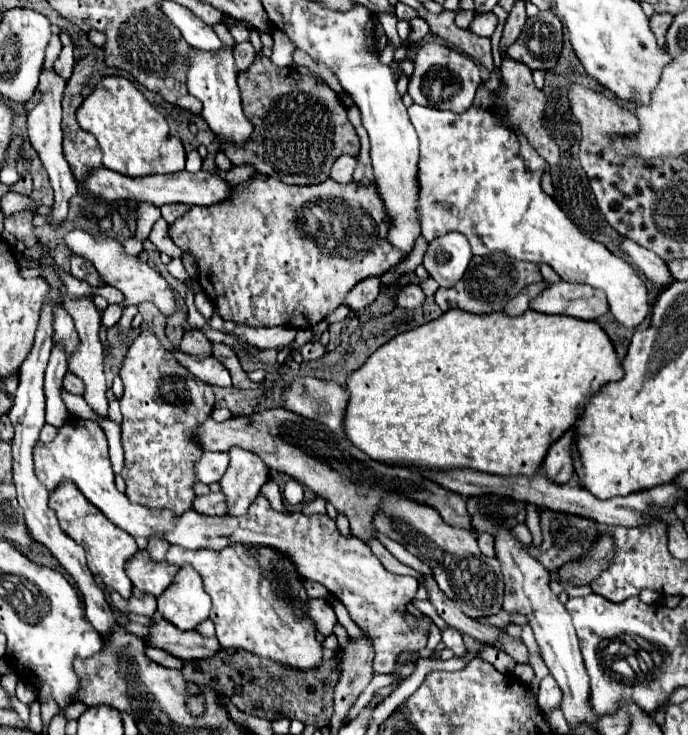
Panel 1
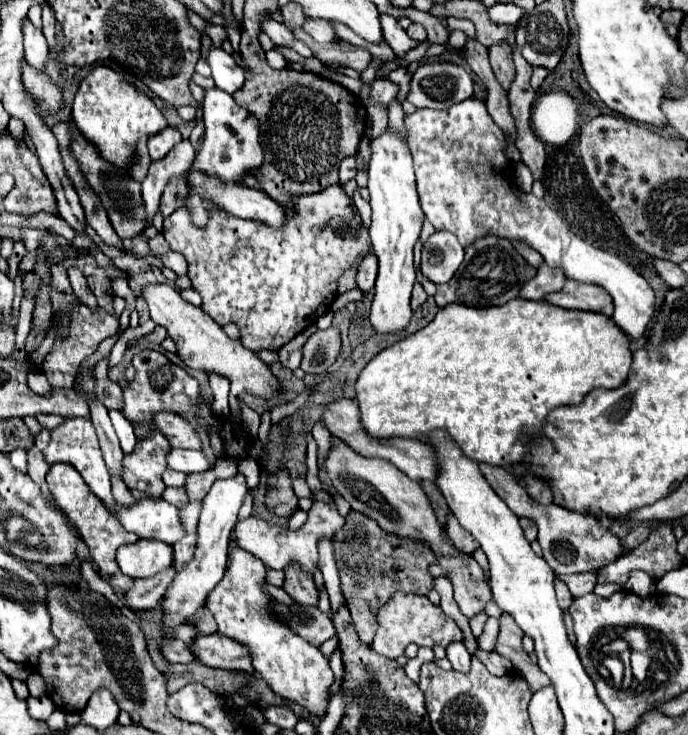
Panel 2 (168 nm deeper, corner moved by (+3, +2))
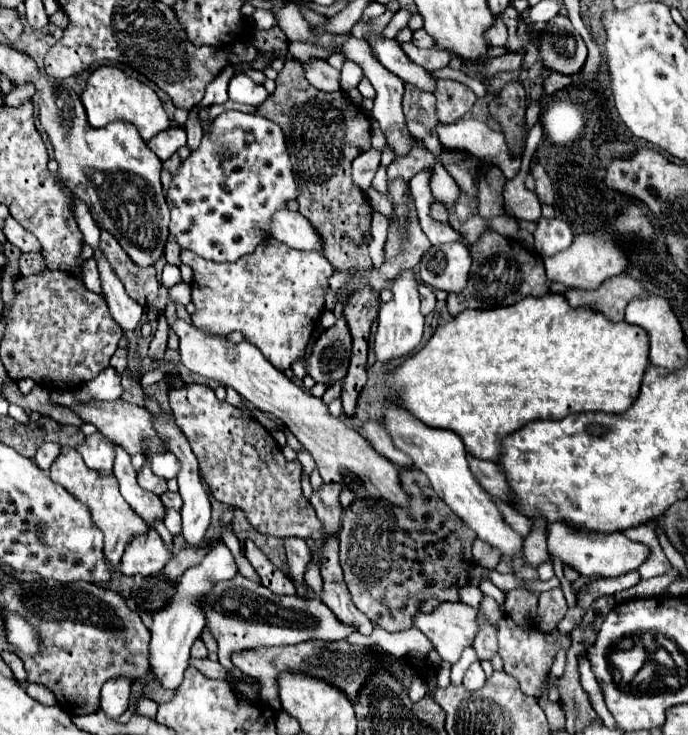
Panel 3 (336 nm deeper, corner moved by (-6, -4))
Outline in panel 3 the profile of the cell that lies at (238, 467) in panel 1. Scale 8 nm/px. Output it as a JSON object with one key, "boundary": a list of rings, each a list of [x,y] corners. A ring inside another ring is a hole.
{"boundary":[[[217,539],[203,561],[189,569],[181,581],[177,583],[177,591],[171,597],[171,601],[157,613],[153,613],[153,625],[151,625],[151,645],[149,645],[149,661],[151,671],[155,673],[155,679],[161,681],[163,687],[175,689],[183,681],[183,673],[189,665],[189,651],[195,639],[201,635],[205,627],[205,609],[203,599],[213,591],[213,587],[221,581],[229,581],[237,575],[237,565],[233,559],[233,553],[223,543],[223,539]]]}

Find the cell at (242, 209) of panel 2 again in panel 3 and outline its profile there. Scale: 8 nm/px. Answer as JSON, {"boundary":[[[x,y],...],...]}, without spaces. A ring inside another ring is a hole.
{"boundary":[[[289,209],[275,211],[269,221],[269,229],[277,241],[293,249],[321,251],[321,239],[317,237],[317,231],[299,211],[289,211]]]}

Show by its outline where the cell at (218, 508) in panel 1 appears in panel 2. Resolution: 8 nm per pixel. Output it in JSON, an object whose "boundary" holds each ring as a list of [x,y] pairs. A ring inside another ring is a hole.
{"boundary":[[[166,487],[166,493],[162,495],[162,499],[176,505],[176,507],[182,507],[188,501],[188,497],[184,493],[184,487]]]}

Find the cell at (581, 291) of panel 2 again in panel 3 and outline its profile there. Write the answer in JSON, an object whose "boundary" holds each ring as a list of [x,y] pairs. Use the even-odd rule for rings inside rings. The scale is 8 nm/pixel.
{"boundary":[[[619,275],[611,277],[609,281],[603,281],[593,291],[569,289],[563,293],[563,297],[571,307],[589,307],[593,311],[603,313],[611,321],[623,321],[623,311],[627,303],[641,291],[643,285],[639,281],[633,281],[627,275]]]}

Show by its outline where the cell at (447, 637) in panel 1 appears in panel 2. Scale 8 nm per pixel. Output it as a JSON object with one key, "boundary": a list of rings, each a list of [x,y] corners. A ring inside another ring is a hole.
{"boundary":[[[452,643],[446,649],[446,657],[450,659],[454,671],[460,671],[460,673],[468,673],[470,671],[470,653],[466,651],[464,643]]]}

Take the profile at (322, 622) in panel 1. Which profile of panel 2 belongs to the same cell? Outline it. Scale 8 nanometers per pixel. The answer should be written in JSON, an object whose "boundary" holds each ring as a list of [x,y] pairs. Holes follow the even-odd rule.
{"boundary":[[[288,567],[284,571],[284,591],[300,605],[318,605],[318,589],[314,585],[312,575],[304,575],[300,567]]]}

